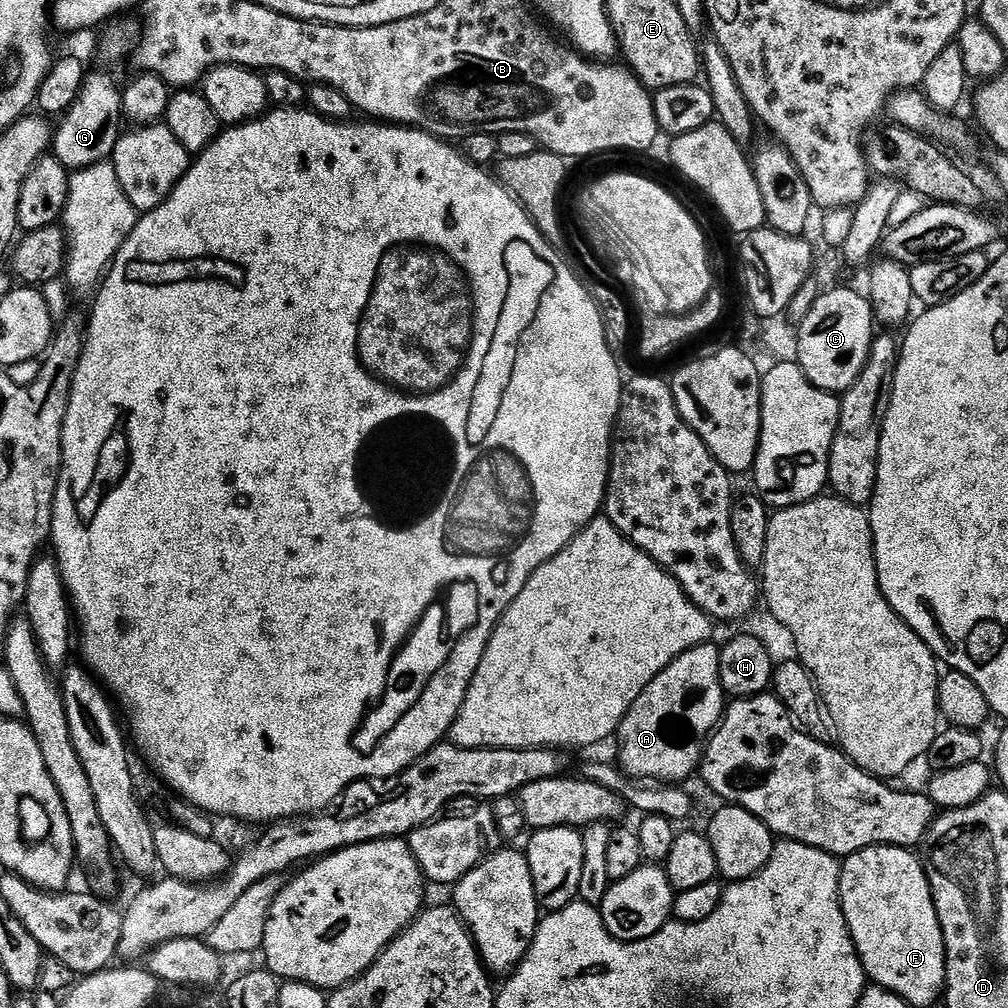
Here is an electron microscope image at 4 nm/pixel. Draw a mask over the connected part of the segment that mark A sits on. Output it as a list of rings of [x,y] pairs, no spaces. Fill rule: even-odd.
[[[715,643],[700,644],[686,654],[679,656],[670,666],[666,666],[642,690],[640,697],[630,706],[618,729],[620,736],[619,767],[625,777],[636,782],[659,782],[664,786],[680,786],[692,775],[697,775],[702,764],[706,741],[716,731],[725,711],[726,697],[720,685],[718,666],[720,665],[720,648]]]

